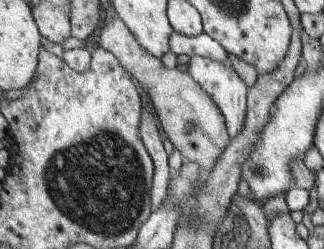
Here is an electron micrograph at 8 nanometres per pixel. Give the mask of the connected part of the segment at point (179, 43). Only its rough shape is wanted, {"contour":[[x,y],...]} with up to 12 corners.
{"contour":[[175,31],[170,47],[176,55],[202,56],[231,67],[224,49],[204,32]]}

